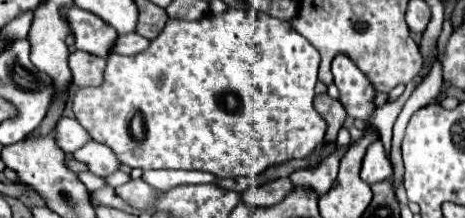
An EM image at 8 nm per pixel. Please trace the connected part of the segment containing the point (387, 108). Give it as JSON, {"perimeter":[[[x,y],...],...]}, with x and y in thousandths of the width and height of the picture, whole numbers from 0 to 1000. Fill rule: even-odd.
{"perimeter":[[[903,330],[903,349],[895,349],[890,376],[882,376],[882,394],[873,404],[873,422],[869,422],[852,468],[843,468],[843,477],[826,477],[822,495],[804,505],[804,514],[796,523],[796,541],[791,541],[791,578],[813,587],[813,606],[817,606],[817,642],[822,642],[822,661],[830,670],[830,706],[834,706],[834,725],[839,725],[839,661],[843,661],[843,578],[847,578],[847,550],[852,550],[852,532],[860,523],[869,468],[877,459],[886,404],[903,376],[903,358],[908,358],[908,330]]]}

